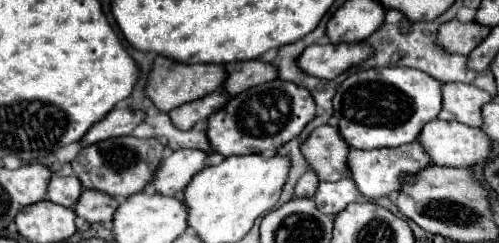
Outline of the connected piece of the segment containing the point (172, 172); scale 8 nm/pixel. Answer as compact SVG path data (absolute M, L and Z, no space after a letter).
M174 150L154 172L148 190L180 198L192 176L204 168L204 158L206 154L200 150Z

